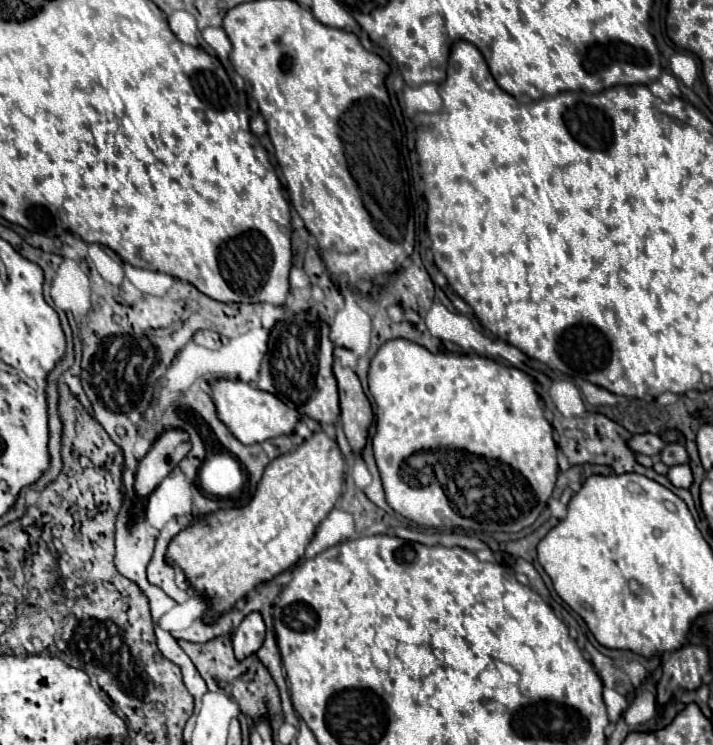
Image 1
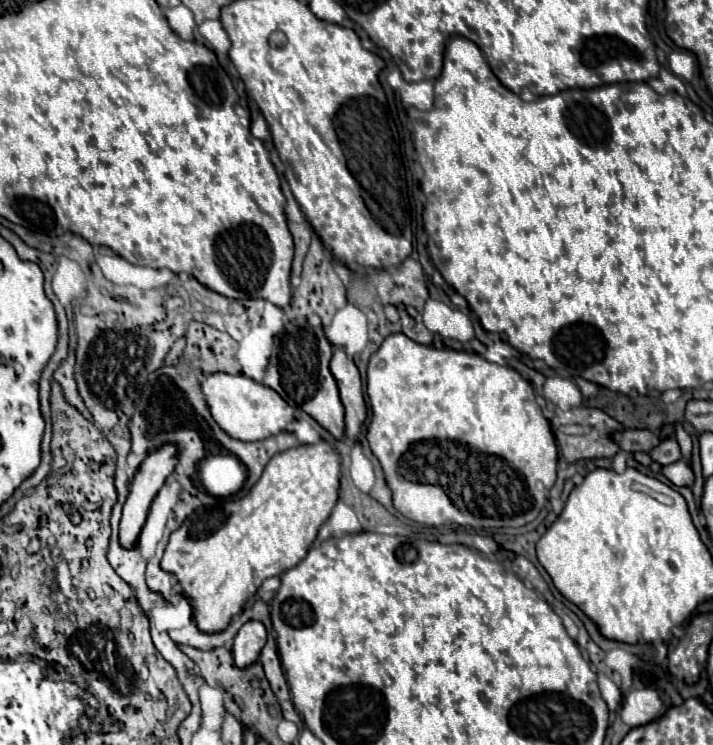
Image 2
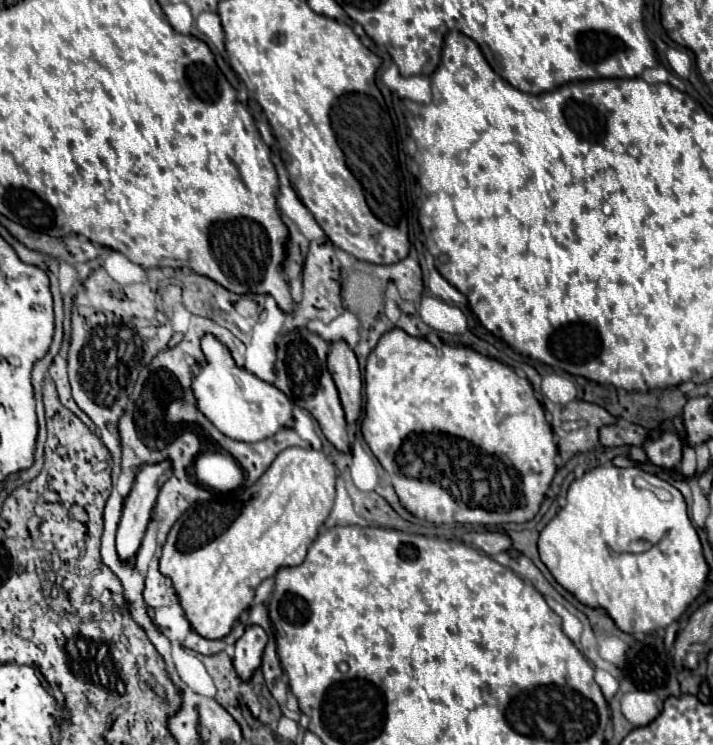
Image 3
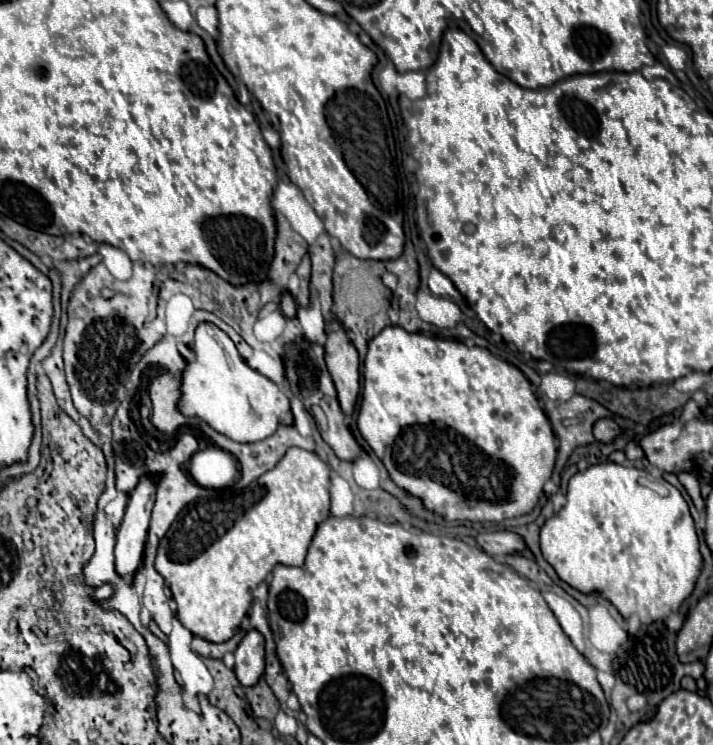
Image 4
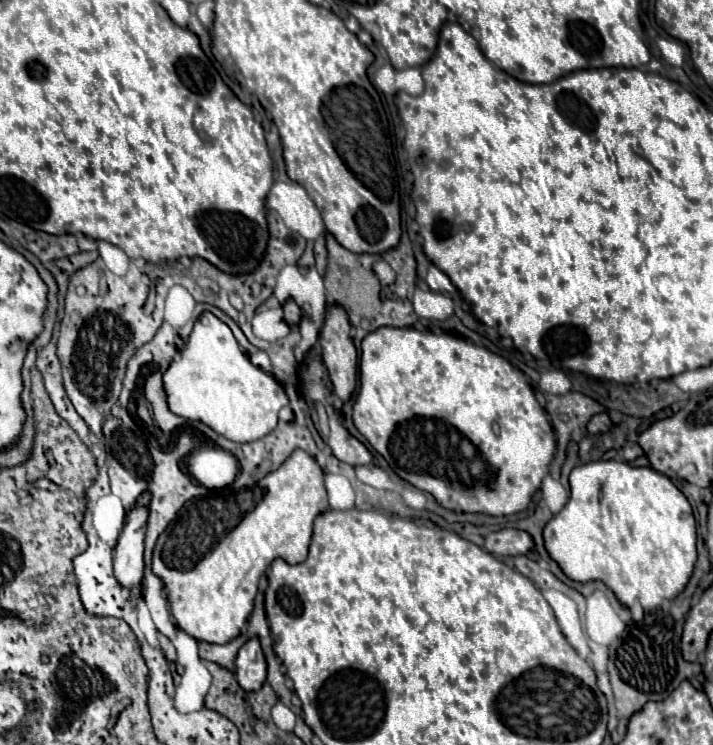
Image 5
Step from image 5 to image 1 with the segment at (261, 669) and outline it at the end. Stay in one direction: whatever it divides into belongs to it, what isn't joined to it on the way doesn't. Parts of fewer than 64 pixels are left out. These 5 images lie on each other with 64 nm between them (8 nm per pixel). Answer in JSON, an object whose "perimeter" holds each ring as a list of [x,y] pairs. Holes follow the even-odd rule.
{"perimeter":[[[250,612],[242,624],[232,634],[232,644],[238,660],[254,654],[264,642],[264,620],[260,620],[260,612]]]}

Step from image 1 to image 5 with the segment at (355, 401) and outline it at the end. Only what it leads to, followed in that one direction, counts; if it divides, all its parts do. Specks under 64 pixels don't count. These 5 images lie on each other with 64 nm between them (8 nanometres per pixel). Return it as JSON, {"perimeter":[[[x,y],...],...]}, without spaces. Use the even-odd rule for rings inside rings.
{"perimeter":[[[330,306],[326,310],[324,328],[320,332],[322,360],[328,368],[334,394],[348,402],[356,388],[356,370],[358,370],[358,352],[350,338],[350,322],[346,312],[340,306]]]}

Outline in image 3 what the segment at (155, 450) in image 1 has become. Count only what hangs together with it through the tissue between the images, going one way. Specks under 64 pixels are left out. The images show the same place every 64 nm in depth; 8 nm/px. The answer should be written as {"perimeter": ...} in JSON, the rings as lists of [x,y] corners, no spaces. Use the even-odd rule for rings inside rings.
{"perimeter":[[[162,460],[162,462],[156,462],[156,464],[144,464],[138,474],[136,474],[136,480],[134,480],[134,486],[128,494],[128,498],[124,500],[124,510],[122,510],[122,520],[118,524],[118,534],[116,534],[116,550],[120,554],[122,560],[130,560],[136,556],[136,550],[140,546],[140,540],[144,536],[144,530],[146,530],[146,524],[150,522],[152,518],[152,510],[154,510],[154,504],[156,504],[156,496],[162,488],[162,484],[172,476],[172,464],[170,460]]]}

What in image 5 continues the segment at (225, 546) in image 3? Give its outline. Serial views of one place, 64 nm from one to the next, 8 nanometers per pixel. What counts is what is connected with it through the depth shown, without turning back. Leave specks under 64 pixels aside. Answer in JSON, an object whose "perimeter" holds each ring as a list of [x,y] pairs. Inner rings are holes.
{"perimeter":[[[300,448],[294,450],[278,470],[270,472],[254,486],[234,492],[234,496],[230,494],[226,498],[226,492],[210,492],[208,496],[200,496],[184,504],[176,520],[158,538],[152,560],[154,574],[162,578],[168,590],[176,624],[192,638],[210,644],[226,644],[236,638],[252,612],[252,598],[256,594],[258,580],[276,558],[282,558],[288,564],[300,564],[306,560],[312,524],[326,510],[328,494],[324,488],[324,470]]]}

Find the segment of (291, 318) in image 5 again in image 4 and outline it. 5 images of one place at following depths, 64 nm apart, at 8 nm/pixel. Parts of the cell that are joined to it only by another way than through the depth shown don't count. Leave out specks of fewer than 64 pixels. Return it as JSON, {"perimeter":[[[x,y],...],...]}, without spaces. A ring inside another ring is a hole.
{"perimeter":[[[282,292],[282,298],[280,298],[280,310],[286,318],[294,318],[296,316],[296,302],[294,298],[288,294],[288,292]]]}

